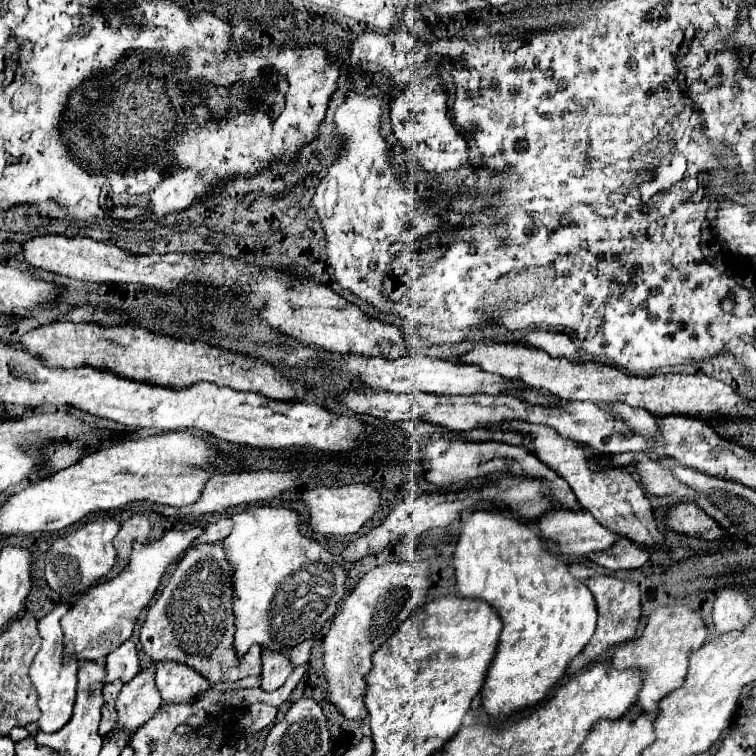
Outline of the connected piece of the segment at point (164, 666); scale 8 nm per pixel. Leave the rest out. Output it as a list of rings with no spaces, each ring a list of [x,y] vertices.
[[[159,663],[155,669],[155,687],[163,703],[193,703],[211,683],[181,663]]]

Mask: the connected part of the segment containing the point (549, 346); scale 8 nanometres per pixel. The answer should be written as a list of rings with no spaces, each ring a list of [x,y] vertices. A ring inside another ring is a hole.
[[[531,331],[525,335],[525,341],[537,349],[545,349],[553,357],[567,357],[567,359],[579,359],[577,349],[569,335],[555,333],[555,331]]]

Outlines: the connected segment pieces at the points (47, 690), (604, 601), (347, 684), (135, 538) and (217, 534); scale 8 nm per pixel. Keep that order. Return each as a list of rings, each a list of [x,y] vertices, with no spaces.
[[[59,603],[51,613],[47,613],[39,621],[39,635],[41,635],[41,649],[33,659],[33,665],[29,667],[29,677],[33,683],[33,689],[39,697],[37,705],[41,709],[41,719],[39,727],[45,733],[55,733],[63,725],[69,723],[73,715],[73,703],[75,703],[75,687],[77,687],[77,663],[75,659],[59,659],[59,651],[63,651],[63,631],[59,625],[61,615],[67,611],[69,603]]]
[[[595,577],[587,581],[587,587],[591,589],[595,601],[597,601],[597,611],[599,611],[599,623],[597,623],[597,631],[593,635],[593,639],[589,641],[589,645],[573,659],[573,663],[567,667],[567,675],[575,675],[577,671],[585,669],[587,665],[591,665],[603,651],[627,643],[631,639],[635,639],[637,635],[637,627],[639,627],[639,619],[641,619],[641,595],[639,595],[639,587],[631,581],[625,579],[617,579],[617,577]]]
[[[385,563],[357,583],[353,593],[345,599],[341,613],[331,621],[329,631],[323,637],[323,677],[331,703],[347,719],[365,719],[367,709],[363,697],[367,691],[365,675],[371,671],[371,655],[397,631],[397,627],[417,609],[417,603],[427,595],[431,585],[431,563]]]
[[[133,515],[129,521],[125,521],[119,529],[119,533],[113,539],[115,551],[117,551],[117,561],[127,567],[129,563],[129,553],[133,543],[147,543],[149,541],[149,519],[145,515]]]
[[[221,517],[221,519],[217,519],[215,523],[205,525],[203,535],[199,535],[199,537],[191,543],[191,547],[203,545],[203,543],[217,543],[217,541],[221,541],[221,539],[227,537],[227,531],[231,531],[231,519],[229,519],[229,517]]]

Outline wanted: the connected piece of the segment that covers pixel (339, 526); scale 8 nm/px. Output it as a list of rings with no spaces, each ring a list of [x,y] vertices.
[[[345,485],[345,487],[315,487],[303,493],[301,501],[307,505],[309,521],[307,525],[321,535],[353,535],[357,533],[379,509],[381,497],[369,485]]]

